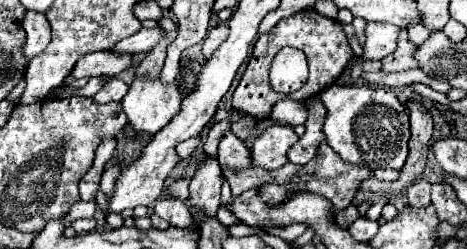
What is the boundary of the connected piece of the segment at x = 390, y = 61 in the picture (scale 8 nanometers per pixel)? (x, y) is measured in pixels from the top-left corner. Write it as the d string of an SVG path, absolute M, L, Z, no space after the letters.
M401 30L397 40L397 50L383 60L383 72L403 72L409 68L417 68L419 62L415 60L417 46L409 40L407 30Z

